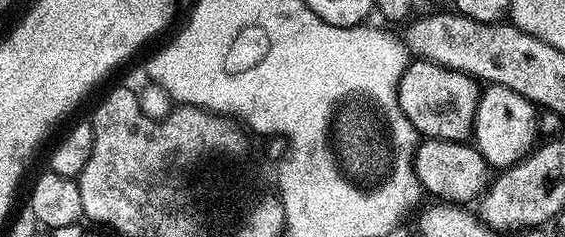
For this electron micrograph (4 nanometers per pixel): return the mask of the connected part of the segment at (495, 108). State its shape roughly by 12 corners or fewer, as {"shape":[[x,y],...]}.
{"shape":[[510,88],[480,91],[474,145],[489,167],[527,158],[538,110]]}

